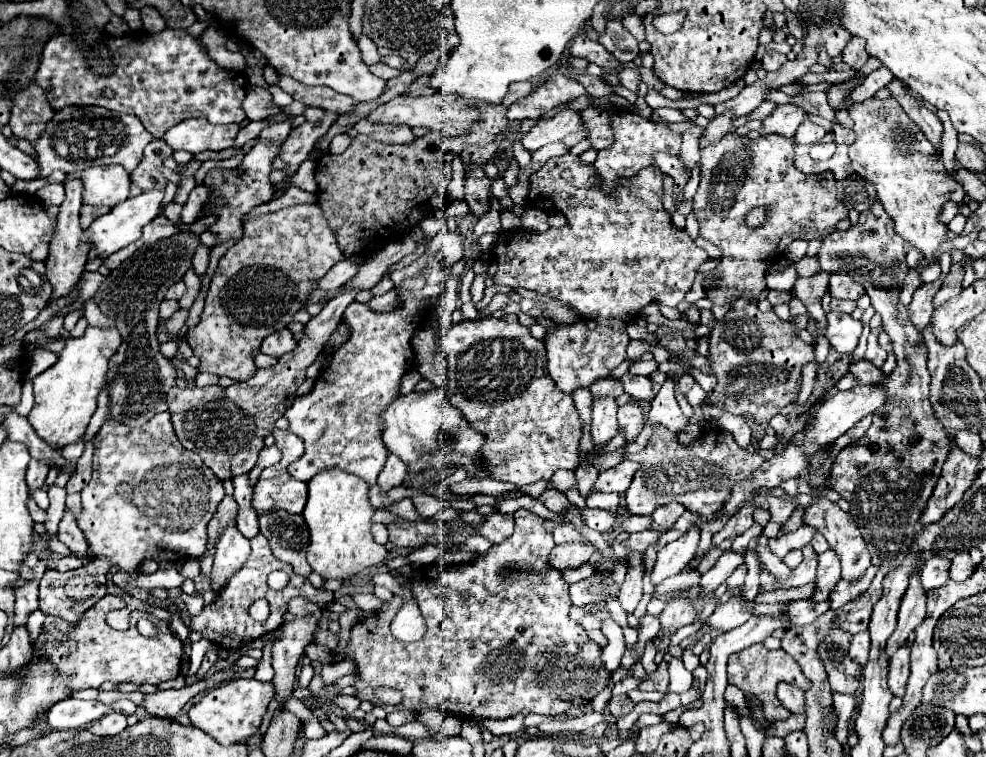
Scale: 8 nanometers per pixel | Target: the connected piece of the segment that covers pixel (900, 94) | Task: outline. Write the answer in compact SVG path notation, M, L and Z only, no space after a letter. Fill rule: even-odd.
M895 78L891 86L887 86L891 94L897 98L897 102L903 106L903 110L919 124L919 128L925 132L927 140L939 150L941 146L941 134L943 134L943 124L933 112L929 112L921 102L917 102L913 96L909 96L907 88Z

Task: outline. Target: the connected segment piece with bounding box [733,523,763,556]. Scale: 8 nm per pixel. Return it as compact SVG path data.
M756 523L751 526L745 534L741 534L741 536L737 536L735 540L733 540L733 550L735 552L739 552L741 556L745 556L747 554L747 544L749 544L750 540L758 533L762 531L763 527Z

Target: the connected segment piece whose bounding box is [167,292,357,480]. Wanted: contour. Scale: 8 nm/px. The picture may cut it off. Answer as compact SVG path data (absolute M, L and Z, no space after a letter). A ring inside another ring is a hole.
M347 292L325 304L319 316L311 318L311 322L305 326L305 338L297 344L297 348L279 358L277 366L257 370L251 380L235 382L225 390L221 386L171 388L171 392L167 394L167 404L175 434L183 448L197 448L201 460L217 474L219 480L231 480L235 476L241 476L243 472L249 472L257 462L259 450L265 446L263 440L275 430L277 418L281 418L283 412L291 408L295 392L305 380L305 370L323 350L331 332L337 328L345 308L353 302L355 296L357 292ZM225 398L229 402L225 402Z

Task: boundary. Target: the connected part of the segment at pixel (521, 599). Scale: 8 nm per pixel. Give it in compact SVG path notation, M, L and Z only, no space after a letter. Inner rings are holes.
M519 508L513 512L515 532L497 546L491 546L485 556L471 564L441 566L433 564L427 570L417 570L411 576L413 600L417 602L427 630L421 640L405 644L393 638L389 626L403 606L401 596L393 596L383 610L367 616L351 630L351 640L345 642L329 630L319 630L315 642L327 646L339 660L357 662L359 680L353 684L359 690L359 700L381 704L375 698L375 688L395 688L403 694L399 706L383 704L385 712L409 710L421 714L429 708L437 708L463 720L503 720L523 710L535 714L563 714L571 704L579 706L591 702L611 680L611 672L601 662L601 646L589 640L585 628L569 618L569 584L561 572L549 566L549 554L555 546L551 532L543 528L545 518L531 510ZM503 568L521 568L515 576L505 576Z

